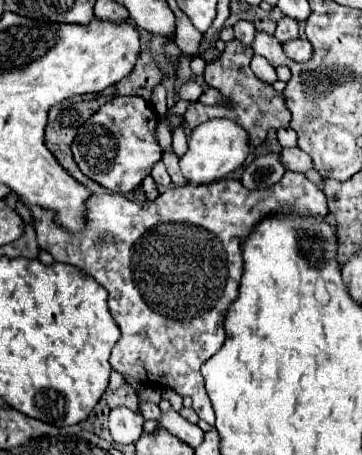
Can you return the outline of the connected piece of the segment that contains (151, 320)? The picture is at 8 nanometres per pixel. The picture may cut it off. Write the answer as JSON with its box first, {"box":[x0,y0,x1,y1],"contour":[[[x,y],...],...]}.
{"box":[17,171,329,425],"contour":[[[285,171],[283,179],[265,191],[249,191],[237,179],[221,179],[209,185],[187,183],[185,187],[167,187],[155,203],[133,203],[119,193],[91,195],[85,203],[87,225],[83,231],[65,231],[65,227],[55,223],[53,211],[45,211],[43,207],[29,207],[19,195],[17,201],[23,203],[33,215],[39,249],[49,251],[55,261],[79,267],[107,289],[109,311],[121,329],[121,339],[111,351],[113,369],[121,375],[131,375],[143,385],[157,389],[169,387],[181,397],[189,395],[193,399],[193,409],[209,425],[215,423],[215,411],[205,391],[205,381],[199,367],[211,359],[211,355],[215,355],[225,341],[227,309],[239,295],[239,281],[243,275],[241,243],[265,217],[329,217],[325,195],[317,191],[315,183],[293,171]]]}

